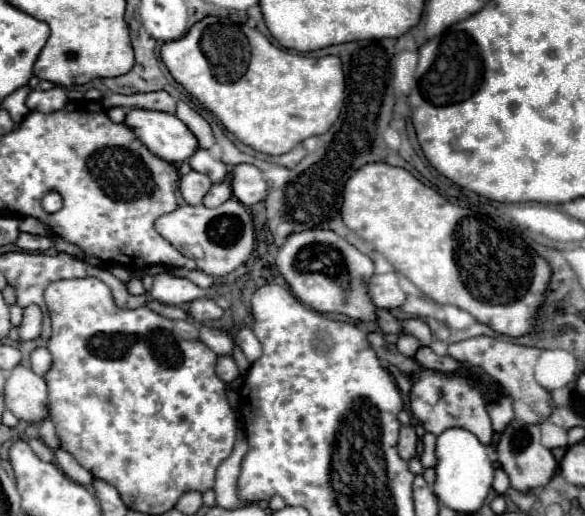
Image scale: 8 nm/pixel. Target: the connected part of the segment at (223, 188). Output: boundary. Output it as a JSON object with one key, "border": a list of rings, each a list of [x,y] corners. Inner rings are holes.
{"border":[[[222,181],[210,187],[210,191],[204,197],[204,205],[206,207],[218,207],[224,201],[228,201],[232,197],[232,189],[230,189],[230,181]]]}

